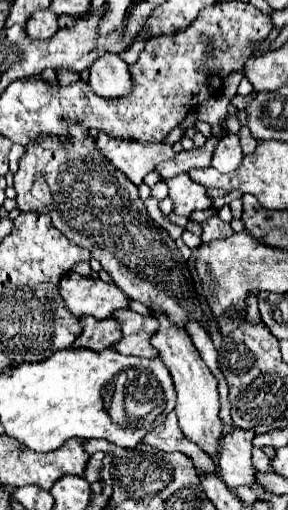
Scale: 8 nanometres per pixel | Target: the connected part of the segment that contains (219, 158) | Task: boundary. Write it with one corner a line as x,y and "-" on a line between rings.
228,134
216,148
214,152
214,158
212,158
212,166
220,172
234,172
240,162
242,162
244,154
242,154
242,148
240,148
240,140
236,134

